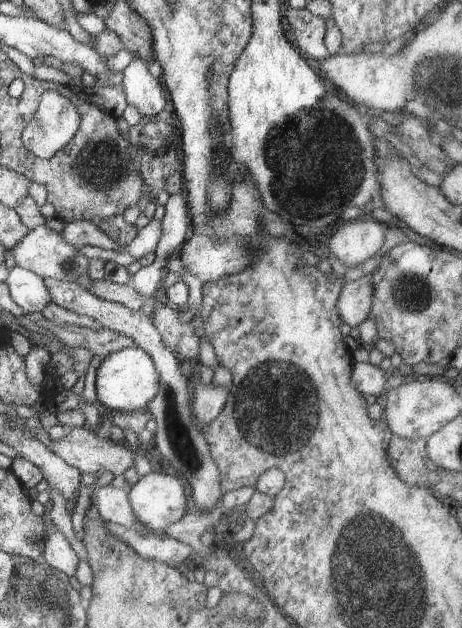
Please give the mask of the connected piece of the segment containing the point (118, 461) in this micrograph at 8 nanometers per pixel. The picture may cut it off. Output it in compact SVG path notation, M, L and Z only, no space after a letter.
M85 427L67 430L67 435L54 442L49 450L82 473L111 472L114 477L134 466L136 453L127 443L112 443L111 438L103 439L95 430Z

